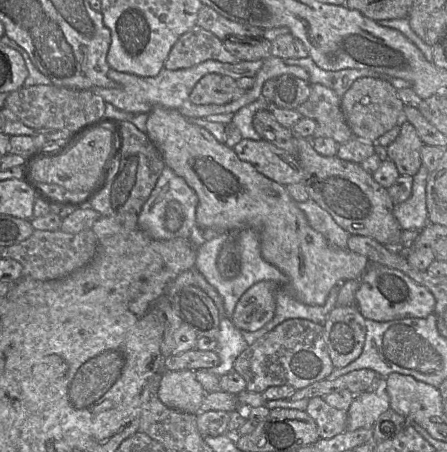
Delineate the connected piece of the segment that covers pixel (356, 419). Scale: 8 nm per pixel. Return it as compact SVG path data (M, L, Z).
M383 381L383 387L379 387L375 391L366 391L359 395L355 395L355 398L353 399L351 406L347 411L348 421L347 421L346 431L355 431L361 428L372 428L372 426L377 421L377 419L381 416L381 414L383 414L389 408L390 408L390 399L388 393L384 389L384 381Z

